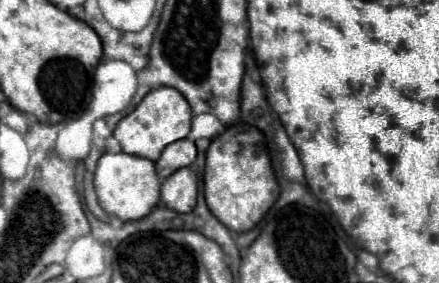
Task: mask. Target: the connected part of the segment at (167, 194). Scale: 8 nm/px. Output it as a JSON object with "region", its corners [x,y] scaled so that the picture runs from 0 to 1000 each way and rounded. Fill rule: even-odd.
{"region":[[[433,594],[401,601],[369,650],[369,714],[401,749],[437,749],[446,728],[446,636],[437,629]]]}

